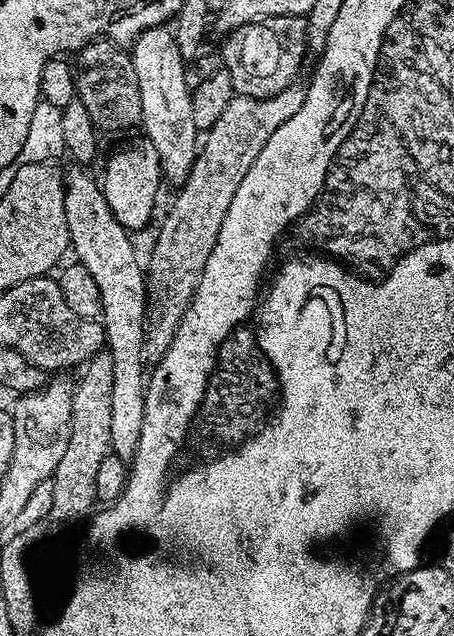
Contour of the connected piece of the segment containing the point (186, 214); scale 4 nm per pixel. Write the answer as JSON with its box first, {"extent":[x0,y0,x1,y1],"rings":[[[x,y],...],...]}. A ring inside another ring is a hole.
{"extent":[142,83,306,364],"rings":[[[298,83],[287,85],[271,97],[235,95],[228,107],[224,107],[224,115],[216,119],[211,129],[205,130],[190,175],[177,190],[178,198],[171,203],[158,229],[158,238],[150,253],[150,265],[148,261],[145,270],[148,318],[142,356],[149,364],[157,364],[167,353],[183,315],[198,292],[208,255],[212,255],[212,247],[216,247],[220,223],[224,223],[224,215],[228,215],[228,207],[232,207],[236,187],[240,187],[244,175],[248,175],[248,167],[256,163],[256,155],[264,151],[264,143],[272,139],[272,131],[292,119],[292,115],[300,111],[305,98],[306,90]]]}

